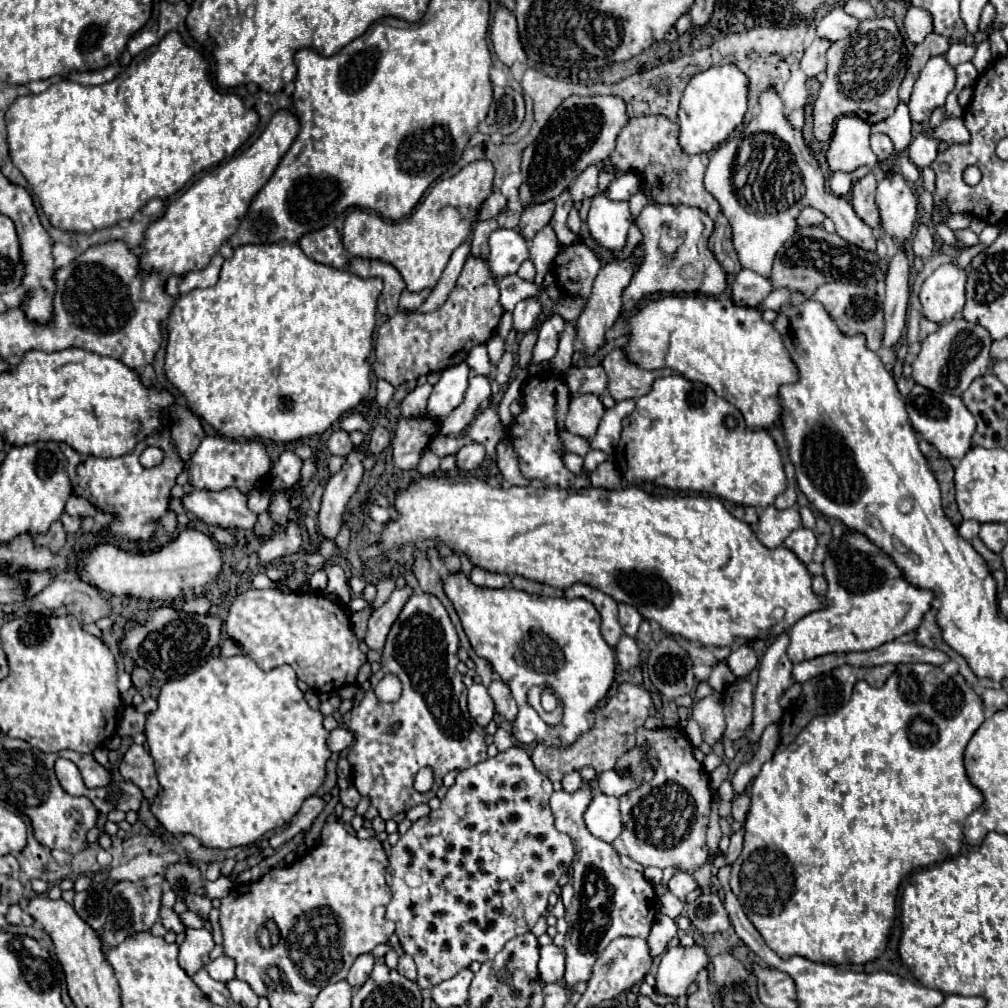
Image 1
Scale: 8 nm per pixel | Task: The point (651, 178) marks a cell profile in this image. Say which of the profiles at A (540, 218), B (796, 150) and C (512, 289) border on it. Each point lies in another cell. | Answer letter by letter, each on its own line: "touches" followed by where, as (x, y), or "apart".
A: apart
B: touches (703, 183)
C: apart

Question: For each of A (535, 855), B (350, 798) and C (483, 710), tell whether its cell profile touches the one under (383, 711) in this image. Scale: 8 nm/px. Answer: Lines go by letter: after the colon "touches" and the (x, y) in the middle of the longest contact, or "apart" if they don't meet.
A: touches (474, 764)
B: touches (357, 789)
C: touches (469, 711)

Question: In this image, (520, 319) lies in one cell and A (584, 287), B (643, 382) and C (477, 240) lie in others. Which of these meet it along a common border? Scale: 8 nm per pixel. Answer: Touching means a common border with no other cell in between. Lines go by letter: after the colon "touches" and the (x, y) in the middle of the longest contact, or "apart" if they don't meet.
A: apart
B: apart
C: apart

